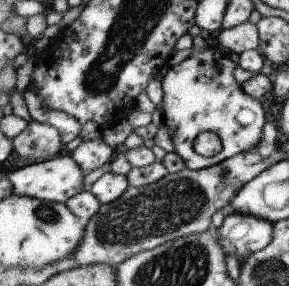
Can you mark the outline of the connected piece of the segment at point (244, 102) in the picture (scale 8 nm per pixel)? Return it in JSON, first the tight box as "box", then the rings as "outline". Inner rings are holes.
{"box":[160,47,266,170],"outline":[[[209,47],[171,66],[168,75],[162,79],[163,98],[160,107],[163,123],[172,130],[175,152],[184,158],[186,167],[191,170],[206,169],[241,153],[256,150],[262,141],[266,111],[262,103],[250,97],[243,90],[242,83],[236,81],[234,71],[238,66],[224,49]],[[202,131],[214,131],[222,141],[221,152],[211,158],[202,157],[194,151],[194,141]]]}

